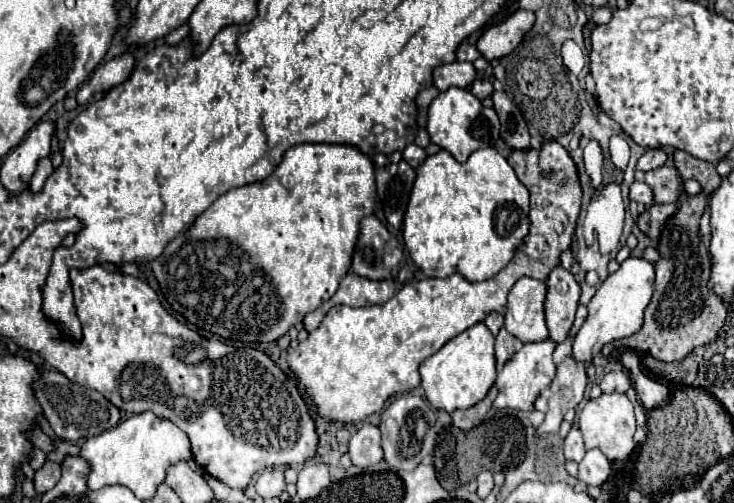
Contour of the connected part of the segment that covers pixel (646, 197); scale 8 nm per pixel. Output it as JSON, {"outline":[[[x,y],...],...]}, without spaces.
{"outline":[[[634,182],[630,186],[630,200],[636,200],[636,202],[642,202],[646,206],[652,206],[654,198],[652,198],[652,190],[644,184],[644,182]]]}

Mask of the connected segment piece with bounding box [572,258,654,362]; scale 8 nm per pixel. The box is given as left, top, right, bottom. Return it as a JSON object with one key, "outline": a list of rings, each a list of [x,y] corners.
{"outline":[[[628,258],[620,270],[610,274],[588,304],[588,318],[572,340],[572,358],[576,362],[590,362],[600,350],[614,340],[630,338],[642,328],[644,308],[654,292],[654,264],[644,258]]]}

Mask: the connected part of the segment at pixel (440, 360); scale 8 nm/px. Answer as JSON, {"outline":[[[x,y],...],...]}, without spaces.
{"outline":[[[484,322],[474,324],[472,328],[464,330],[450,342],[446,342],[434,356],[420,364],[422,388],[426,392],[426,400],[434,410],[462,410],[478,404],[490,390],[496,380],[494,368],[494,336],[486,328]]]}

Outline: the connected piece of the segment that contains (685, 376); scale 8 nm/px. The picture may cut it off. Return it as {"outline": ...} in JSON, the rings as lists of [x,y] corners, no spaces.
{"outline":[[[704,346],[696,348],[690,356],[686,356],[682,362],[674,362],[674,364],[664,364],[664,362],[658,362],[650,356],[644,358],[644,366],[654,372],[656,376],[672,382],[672,384],[686,384],[686,386],[692,386],[694,380],[696,380],[696,374],[698,374],[698,364],[702,360],[702,354],[704,354]]]}

